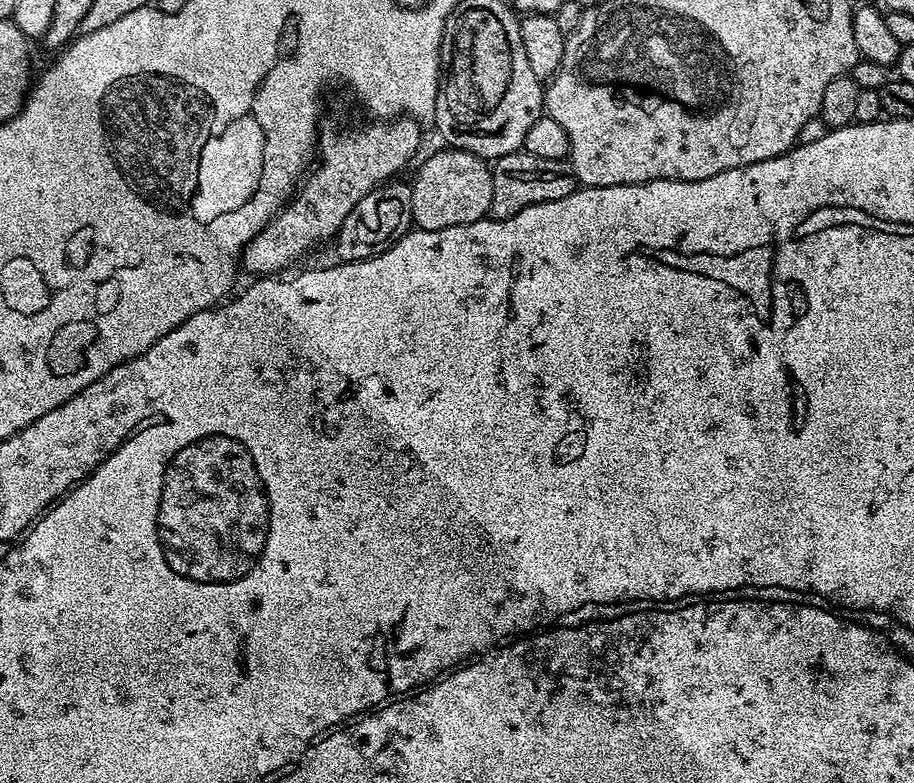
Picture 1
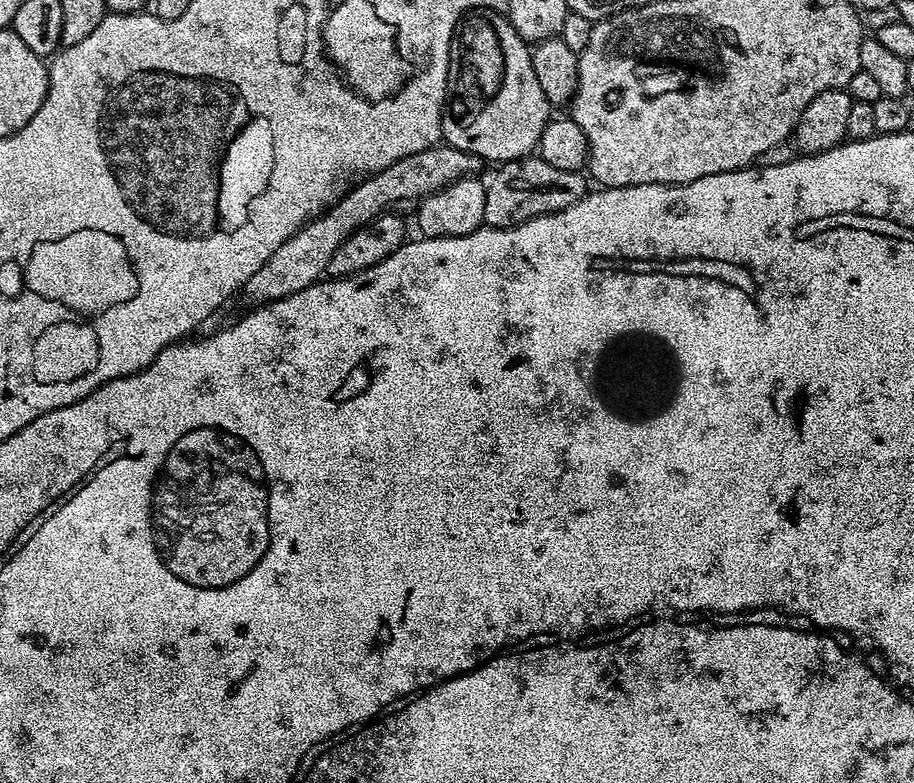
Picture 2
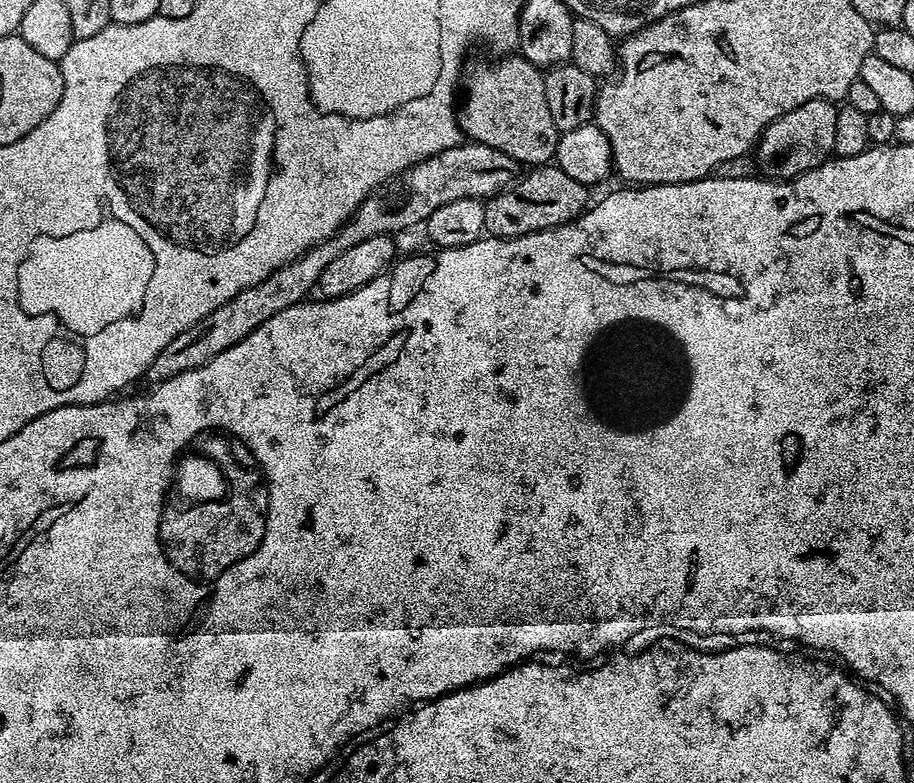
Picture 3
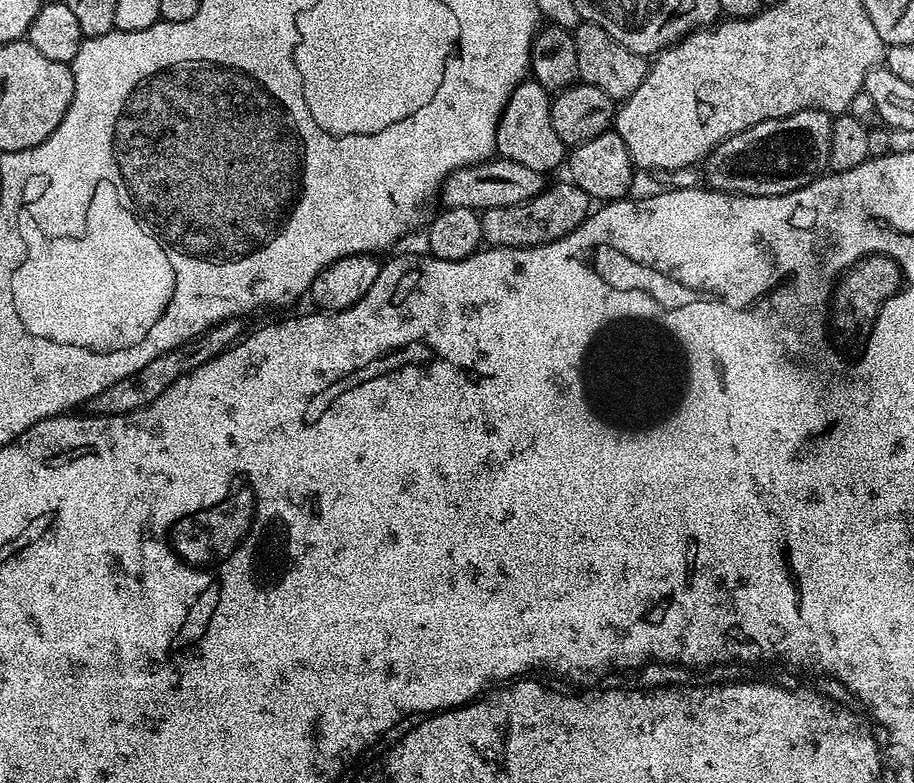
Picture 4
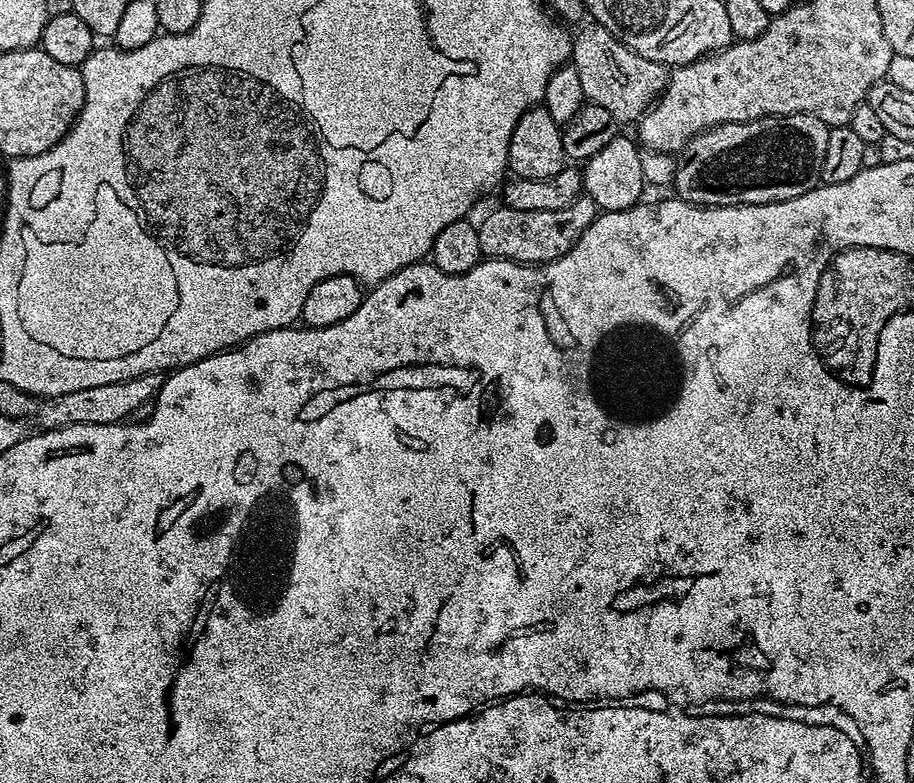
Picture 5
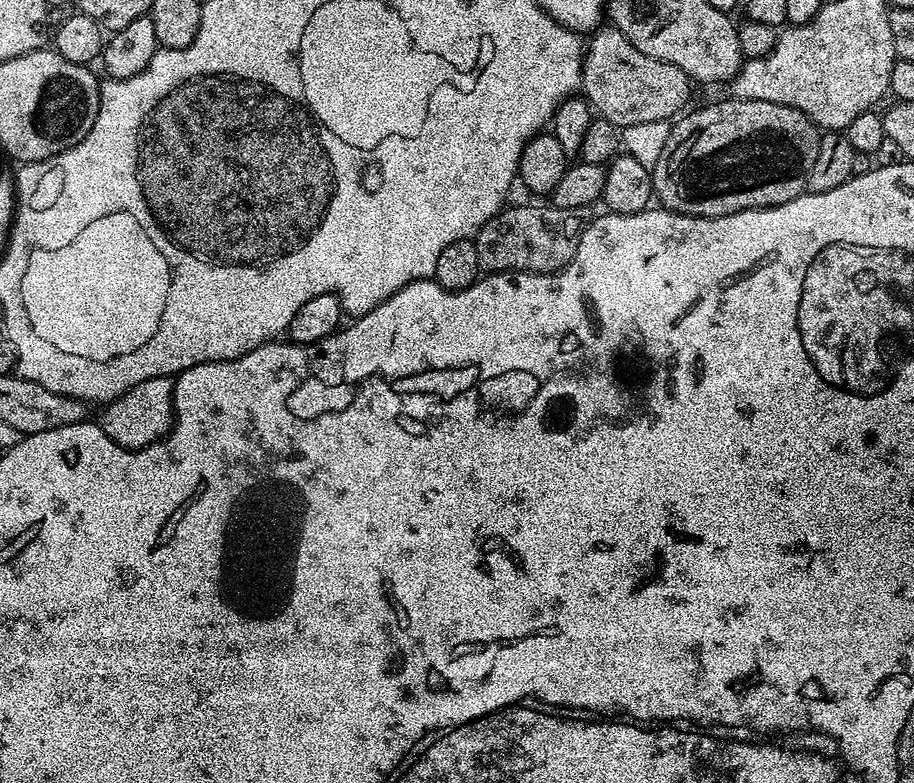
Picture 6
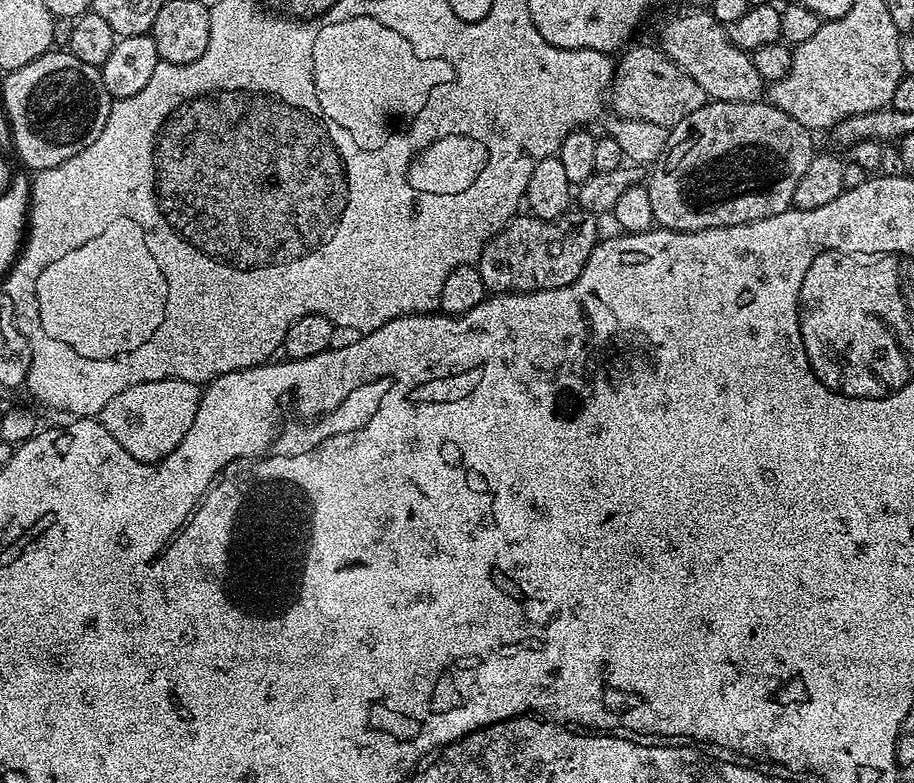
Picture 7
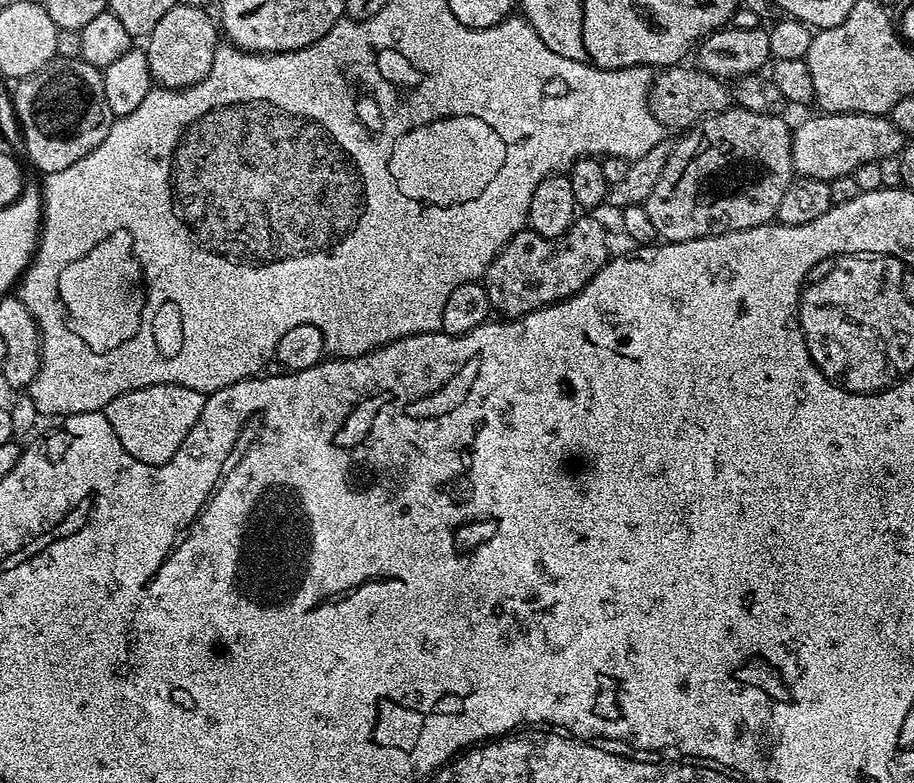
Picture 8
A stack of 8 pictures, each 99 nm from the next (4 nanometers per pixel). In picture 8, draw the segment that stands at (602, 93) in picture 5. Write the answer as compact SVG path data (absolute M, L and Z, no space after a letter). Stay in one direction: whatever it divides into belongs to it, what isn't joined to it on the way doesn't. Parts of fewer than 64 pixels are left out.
M673 66L655 73L652 88L648 91L648 105L651 113L665 129L687 130L699 120L714 113L725 112L733 107L734 92L725 81L701 72L697 67Z

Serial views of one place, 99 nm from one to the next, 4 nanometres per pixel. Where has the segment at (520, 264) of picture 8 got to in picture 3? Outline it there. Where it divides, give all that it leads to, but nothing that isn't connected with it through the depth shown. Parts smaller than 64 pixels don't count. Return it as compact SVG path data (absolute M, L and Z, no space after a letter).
M536 166L497 196L484 201L484 230L489 237L513 240L526 234L557 228L576 220L589 207L589 185L574 182L561 168Z

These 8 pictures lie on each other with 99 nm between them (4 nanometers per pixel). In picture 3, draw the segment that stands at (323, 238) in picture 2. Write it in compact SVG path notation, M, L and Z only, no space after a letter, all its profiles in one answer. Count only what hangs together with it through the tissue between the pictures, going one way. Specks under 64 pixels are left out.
M461 142L437 156L427 156L419 160L412 168L407 168L399 176L388 181L382 188L375 189L363 202L352 219L323 244L304 252L297 260L272 272L262 282L242 290L218 310L206 314L194 326L182 330L178 338L166 342L162 350L150 362L146 373L149 385L155 386L166 382L170 378L178 378L178 374L186 374L186 370L198 370L198 366L206 366L222 350L230 350L242 338L246 338L262 322L266 322L274 314L286 310L290 306L301 303L308 291L315 289L320 283L322 270L342 254L350 246L358 246L358 242L366 242L366 238L397 234L412 228L415 224L423 225L438 206L446 206L446 202L458 202L458 198L474 198L487 200L489 196L497 196L517 179L518 162L502 150L494 150L485 144L475 142Z

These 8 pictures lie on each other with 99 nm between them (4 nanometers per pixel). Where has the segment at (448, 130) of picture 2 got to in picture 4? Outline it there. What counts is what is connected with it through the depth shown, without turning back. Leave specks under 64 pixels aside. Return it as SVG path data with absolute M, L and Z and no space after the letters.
M525 79L524 83L513 90L504 113L500 115L496 152L503 159L522 162L522 166L530 166L530 170L545 174L551 174L559 164L561 167L566 160L566 147L559 140L551 122L551 106L550 93L536 79Z

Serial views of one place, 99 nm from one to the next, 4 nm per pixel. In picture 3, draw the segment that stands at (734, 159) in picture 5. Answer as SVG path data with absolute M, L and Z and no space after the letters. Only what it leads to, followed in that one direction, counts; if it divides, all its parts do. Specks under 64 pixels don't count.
M811 100L767 124L754 149L754 157L764 171L761 173L779 182L795 180L820 167L833 155L834 126L838 122L836 109L831 100Z

